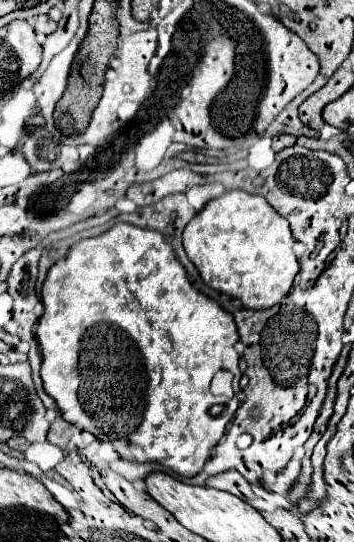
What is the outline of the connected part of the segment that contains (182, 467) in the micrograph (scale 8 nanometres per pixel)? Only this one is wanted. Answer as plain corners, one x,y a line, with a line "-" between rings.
117,223
109,231
105,231
103,235
75,243
69,249
69,253
49,269
41,293
43,293
43,305
45,305
45,313
43,313
43,317
39,319
39,325
37,325
37,341
39,341
41,355
43,355
41,379
43,379
43,385
45,385
45,393
55,399
63,419
67,423
75,425
81,431
93,433
101,441
113,443
115,451
127,461
133,461
133,463
157,461
161,465
173,469
181,477
195,477
197,473
201,473
205,461
211,457
211,449
219,443
219,439
225,433
227,423
231,421
231,417
235,413
235,411
223,411
217,417
211,415
209,409
213,405
217,405
217,403
227,405
229,399
227,397
215,397
209,391
209,385
211,385
211,379
217,371
229,371
235,377
235,393
239,393
241,371
239,371
239,353
235,349
235,343
239,341
239,333
237,333
237,325
235,325
231,313
227,313
211,297
193,289
193,285
187,279
183,265
175,259
171,245
165,243
165,237
157,231
141,229
141,227
135,227
135,225
129,225
129,223

